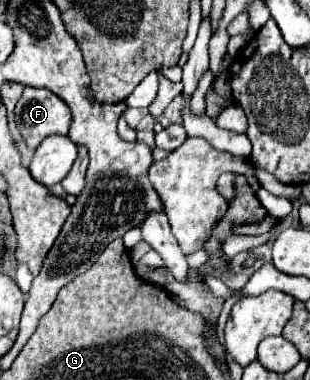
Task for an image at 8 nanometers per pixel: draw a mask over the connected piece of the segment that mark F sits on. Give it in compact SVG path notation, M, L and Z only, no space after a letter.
M26 87L16 103L16 125L30 149L48 135L66 135L70 129L68 105L46 89Z

